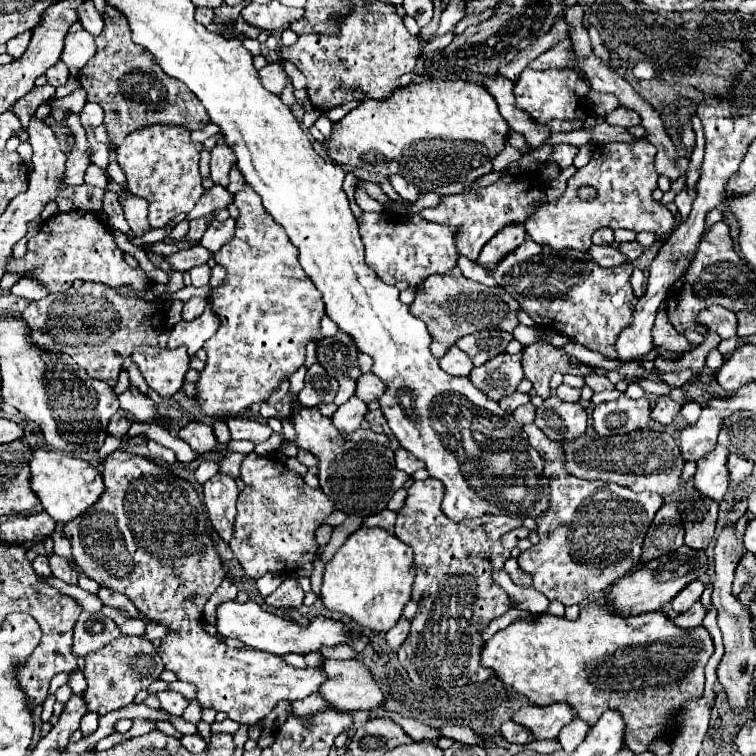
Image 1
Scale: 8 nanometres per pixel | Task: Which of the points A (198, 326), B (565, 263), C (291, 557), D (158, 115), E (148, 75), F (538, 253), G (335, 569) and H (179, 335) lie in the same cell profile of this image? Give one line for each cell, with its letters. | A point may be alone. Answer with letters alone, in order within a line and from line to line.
A H
B F
C
D E
G

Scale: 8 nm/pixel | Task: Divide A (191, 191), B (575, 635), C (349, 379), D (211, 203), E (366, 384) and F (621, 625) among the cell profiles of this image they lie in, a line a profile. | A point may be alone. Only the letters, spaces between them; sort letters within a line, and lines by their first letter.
A
B F
C
D
E

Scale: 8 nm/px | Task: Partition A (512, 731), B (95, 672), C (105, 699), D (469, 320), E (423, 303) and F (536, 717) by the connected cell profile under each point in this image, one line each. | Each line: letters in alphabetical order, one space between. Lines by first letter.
A
B C
D E
F

